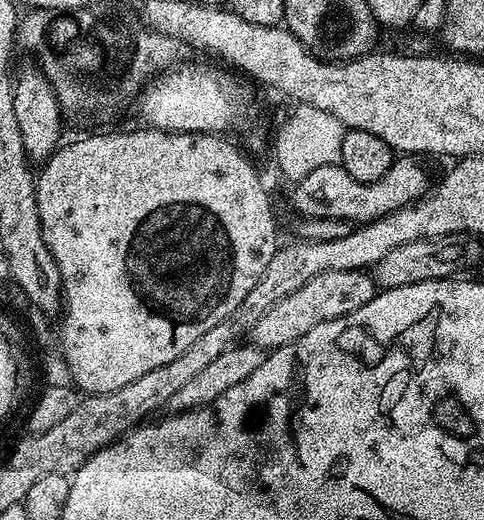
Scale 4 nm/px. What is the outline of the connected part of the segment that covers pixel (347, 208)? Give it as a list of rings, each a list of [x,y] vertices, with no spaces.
[[[412,155],[397,156],[386,175],[370,183],[354,179],[339,163],[318,167],[318,171],[310,171],[306,179],[295,182],[292,205],[304,219],[329,217],[353,223],[376,221],[379,217],[385,217],[387,213],[411,205],[413,201],[429,192],[428,173],[416,161],[419,160]]]

